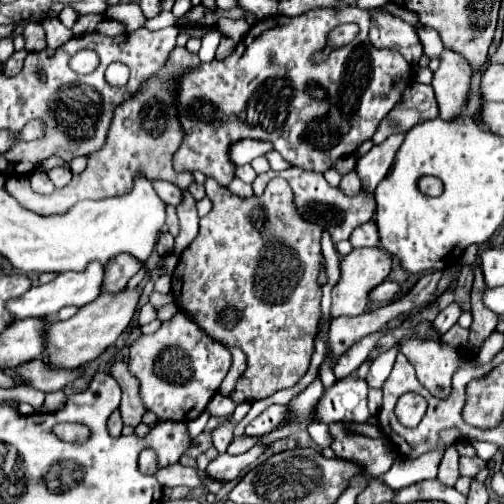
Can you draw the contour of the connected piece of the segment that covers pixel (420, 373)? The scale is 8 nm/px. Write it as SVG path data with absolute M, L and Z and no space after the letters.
M401 338L399 352L415 366L419 382L433 394L447 398L451 392L451 376L459 368L459 356L445 342L423 342L417 338Z

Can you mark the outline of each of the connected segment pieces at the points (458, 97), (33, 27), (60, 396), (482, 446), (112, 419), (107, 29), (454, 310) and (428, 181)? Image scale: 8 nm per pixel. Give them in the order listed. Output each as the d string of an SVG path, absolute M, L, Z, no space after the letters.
M445 48L439 56L439 68L431 84L439 102L439 116L443 120L453 120L461 114L469 94L469 78L471 68L467 60L461 54Z
M29 22L23 30L23 38L25 38L25 50L27 52L37 52L43 50L45 44L45 30L41 28L39 22Z
M62 390L46 394L45 407L49 412L62 409L67 402L67 396Z
M473 442L473 446L475 446L479 458L483 458L485 462L489 462L497 454L497 450L499 450L495 444L487 444L487 442Z
M115 410L115 412L109 416L107 428L109 428L109 434L111 434L113 438L119 438L119 436L121 436L121 428L123 428L123 422L121 422L121 414L119 414L119 410Z
M105 19L97 25L96 31L103 35L114 37L126 33L126 28L121 21Z
M451 302L447 308L443 308L443 310L437 314L437 318L433 320L433 324L437 326L439 332L447 332L447 330L457 322L459 314L461 314L461 306L459 306L457 302Z
M423 176L423 180L419 182L419 192L423 192L425 196L439 196L443 192L443 184L435 176Z

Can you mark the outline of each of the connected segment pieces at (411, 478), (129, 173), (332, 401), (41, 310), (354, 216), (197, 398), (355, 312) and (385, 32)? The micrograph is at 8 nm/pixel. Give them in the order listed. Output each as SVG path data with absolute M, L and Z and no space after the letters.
M447 432L443 434L443 448L441 452L427 452L423 456L419 456L417 460L403 460L403 458L397 458L393 468L381 476L377 476L375 480L381 480L383 484L399 490L399 488L407 488L411 484L417 484L417 482L423 482L423 480L433 480L437 478L437 466L441 462L441 456L445 452L447 446L451 446L457 438L457 432Z
M175 46L173 52L169 54L169 60L165 64L165 68L161 70L161 74L145 80L145 84L141 84L139 92L133 94L133 98L129 98L127 102L119 104L117 110L113 112L113 120L111 120L111 128L107 132L107 140L105 146L97 152L93 152L89 156L87 168L73 176L73 180L61 188L55 190L51 196L39 196L31 190L27 180L21 178L7 178L5 182L5 190L27 210L33 210L41 216L49 216L49 214L61 214L67 208L71 208L75 202L79 200L101 200L101 198L109 198L109 196L119 196L131 190L133 184L133 176L135 172L141 168L141 172L145 172L149 178L153 180L169 180L173 184L177 184L179 188L187 188L193 182L193 176L190 172L175 172L171 166L171 156L175 152L175 148L181 146L181 140L185 136L181 122L179 122L179 110L177 110L177 92L179 92L179 76L183 76L187 70L197 68L199 56L187 52L187 48L179 48Z
M355 376L337 380L325 390L317 404L317 422L369 422L373 416L367 408L367 384Z
M93 262L89 264L89 268L85 268L85 272L61 272L53 282L33 286L21 298L9 300L5 306L17 320L29 316L55 316L65 306L85 306L91 300L97 300L97 296L101 294L101 280L105 280L105 268Z
M289 168L289 170L283 170L283 172L263 172L263 174L257 174L255 182L251 184L253 186L253 194L263 194L267 182L275 176L281 176L289 182L291 190L293 190L293 202L295 202L295 208L301 212L301 216L313 224L319 224L323 230L327 230L331 234L331 240L333 244L341 242L341 240L349 240L351 236L351 230L363 222L369 222L373 220L373 212L377 208L375 204L375 198L373 194L361 190L359 194L355 196L345 196L341 192L341 188L333 188L327 184L327 180L323 178L323 174L315 174L315 172L307 172L307 170L301 170L301 168Z
M181 310L171 320L161 322L161 328L155 334L139 336L131 344L129 356L129 372L141 382L141 398L147 410L155 412L159 420L181 422L197 418L207 408L207 402L227 376L229 364L229 348L209 338Z
M379 246L375 248L357 248L351 254L343 256L341 260L341 278L337 286L333 288L333 304L331 304L331 316L359 316L367 308L367 294L371 288L381 284L393 266L393 258Z
M371 8L369 12L373 12L371 18L371 30L369 30L369 40L375 48L395 48L399 50L407 62L417 64L421 54L423 54L423 44L419 40L417 30L387 14L387 12L377 12L379 8Z

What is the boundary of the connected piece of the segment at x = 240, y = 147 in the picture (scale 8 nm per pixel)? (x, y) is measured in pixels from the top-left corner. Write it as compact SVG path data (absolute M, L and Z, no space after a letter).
M237 140L229 146L229 160L239 166L241 162L251 162L255 156L263 156L269 150L273 150L273 146L261 140Z

